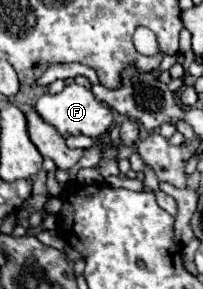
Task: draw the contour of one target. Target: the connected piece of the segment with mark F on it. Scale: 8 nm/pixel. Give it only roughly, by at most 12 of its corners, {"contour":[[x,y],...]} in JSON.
{"contour":[[76,82],[34,108],[64,138],[96,140],[114,122]]}

